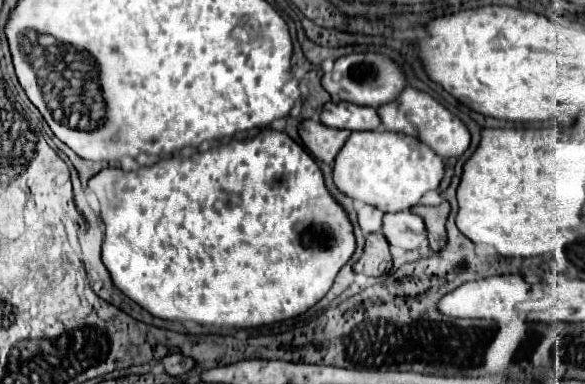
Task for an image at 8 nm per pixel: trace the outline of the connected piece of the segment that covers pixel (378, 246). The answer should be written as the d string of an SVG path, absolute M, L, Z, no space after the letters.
M380 232L368 234L364 252L360 260L352 266L354 272L362 272L366 276L382 276L390 272L392 268L392 256L388 250L388 242L384 242L384 236Z

